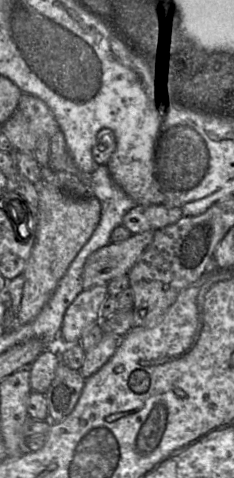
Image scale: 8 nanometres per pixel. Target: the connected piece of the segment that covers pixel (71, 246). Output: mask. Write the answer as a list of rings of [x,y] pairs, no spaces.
[[[44,181],[35,185],[39,197],[39,219],[31,256],[22,274],[24,290],[18,313],[20,325],[32,321],[42,311],[70,264],[92,236],[101,216],[101,205],[95,196],[73,198]]]

